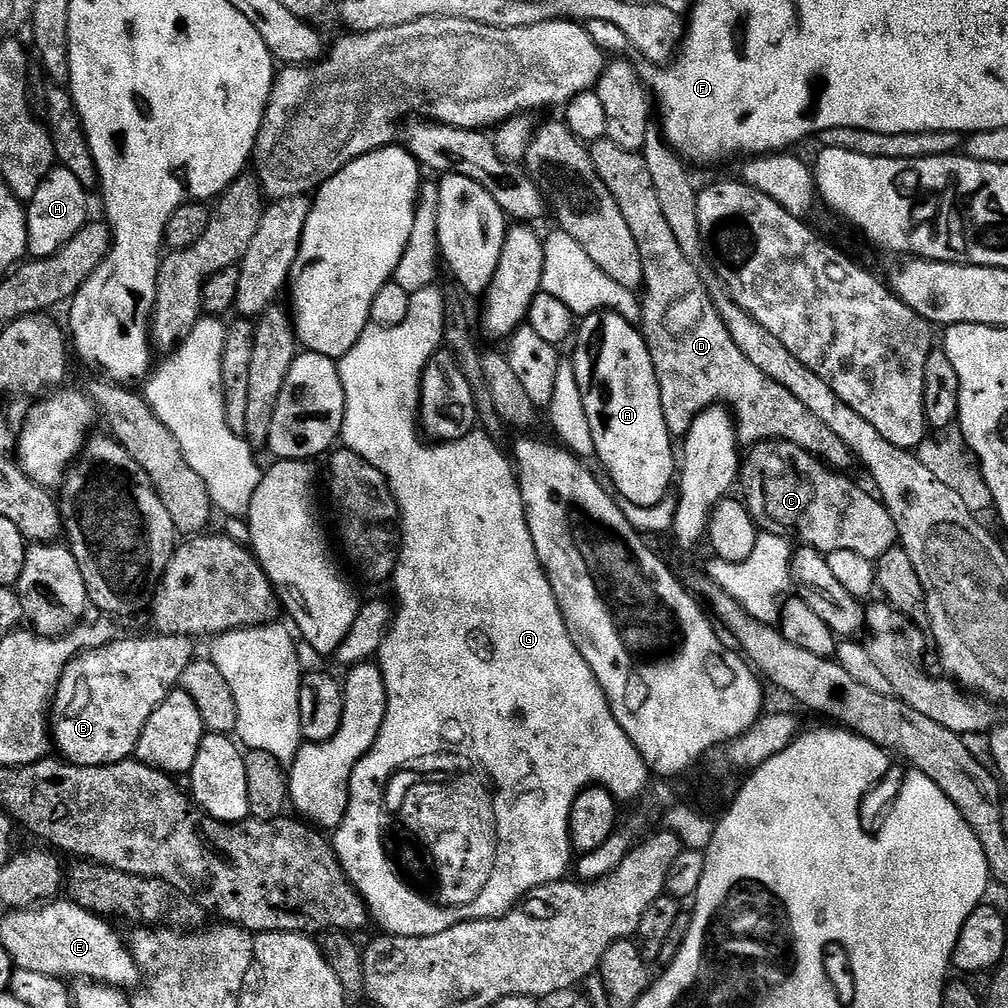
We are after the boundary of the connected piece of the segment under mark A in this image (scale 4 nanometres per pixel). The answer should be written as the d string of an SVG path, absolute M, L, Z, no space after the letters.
M594 312L591 316L585 316L579 321L578 332L580 336L575 341L576 353L570 357L572 369L576 371L578 378L578 386L582 390L582 406L586 406L586 419L590 422L590 434L594 434L594 456L600 459L602 467L608 471L608 476L612 479L611 487L618 493L621 501L633 504L639 508L649 508L658 502L662 502L664 496L669 495L671 486L674 484L674 477L678 472L678 456L672 453L672 443L674 437L672 431L666 426L666 418L662 414L662 398L660 397L660 379L656 376L654 370L654 362L650 358L650 350L648 349L648 341L644 338L644 333L633 321L622 318L617 312Z

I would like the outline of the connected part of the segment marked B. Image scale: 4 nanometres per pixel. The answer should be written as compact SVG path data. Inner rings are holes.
M151 634L152 636L144 636L141 640L120 640L113 639L111 644L107 644L102 648L89 649L81 653L66 666L66 670L60 679L60 685L56 691L56 698L52 701L52 711L50 713L50 740L61 757L67 760L69 764L77 764L78 766L106 766L107 764L117 764L123 760L129 759L135 753L139 744L139 738L142 736L142 730L146 727L146 722L150 720L150 716L158 710L159 706L177 687L182 678L182 674L186 670L186 666L190 666L194 659L192 653L193 641L187 636L161 636L159 634Z

